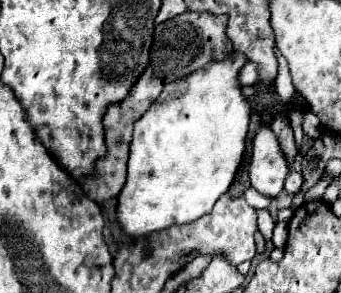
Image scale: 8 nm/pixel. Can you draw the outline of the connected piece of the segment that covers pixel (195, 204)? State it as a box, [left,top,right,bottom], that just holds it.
[118,52,250,236]

